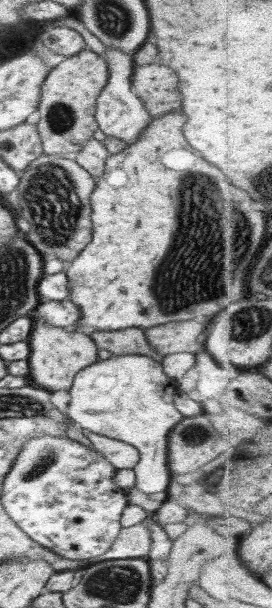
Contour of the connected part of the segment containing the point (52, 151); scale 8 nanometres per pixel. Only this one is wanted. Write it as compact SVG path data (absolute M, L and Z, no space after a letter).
M84 49L68 57L49 72L43 82L39 102L40 120L37 127L46 155L75 155L84 142L99 128L95 119L98 95L108 82L107 62L96 52Z

